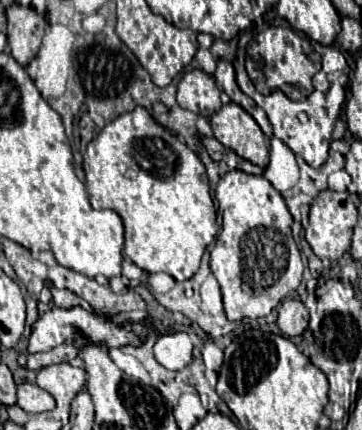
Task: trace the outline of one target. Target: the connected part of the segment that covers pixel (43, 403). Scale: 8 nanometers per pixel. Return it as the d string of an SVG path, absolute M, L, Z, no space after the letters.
M22 383L18 385L18 401L16 401L26 413L42 413L46 409L54 409L54 399L50 393L40 389L38 385Z

